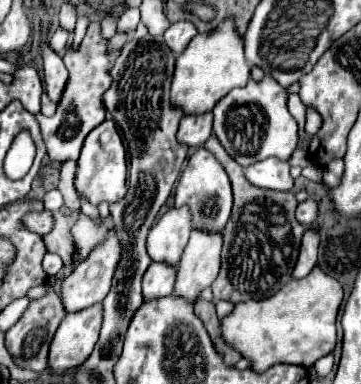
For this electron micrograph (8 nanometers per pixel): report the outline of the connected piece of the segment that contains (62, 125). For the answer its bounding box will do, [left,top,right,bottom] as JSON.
[40,22,120,162]

